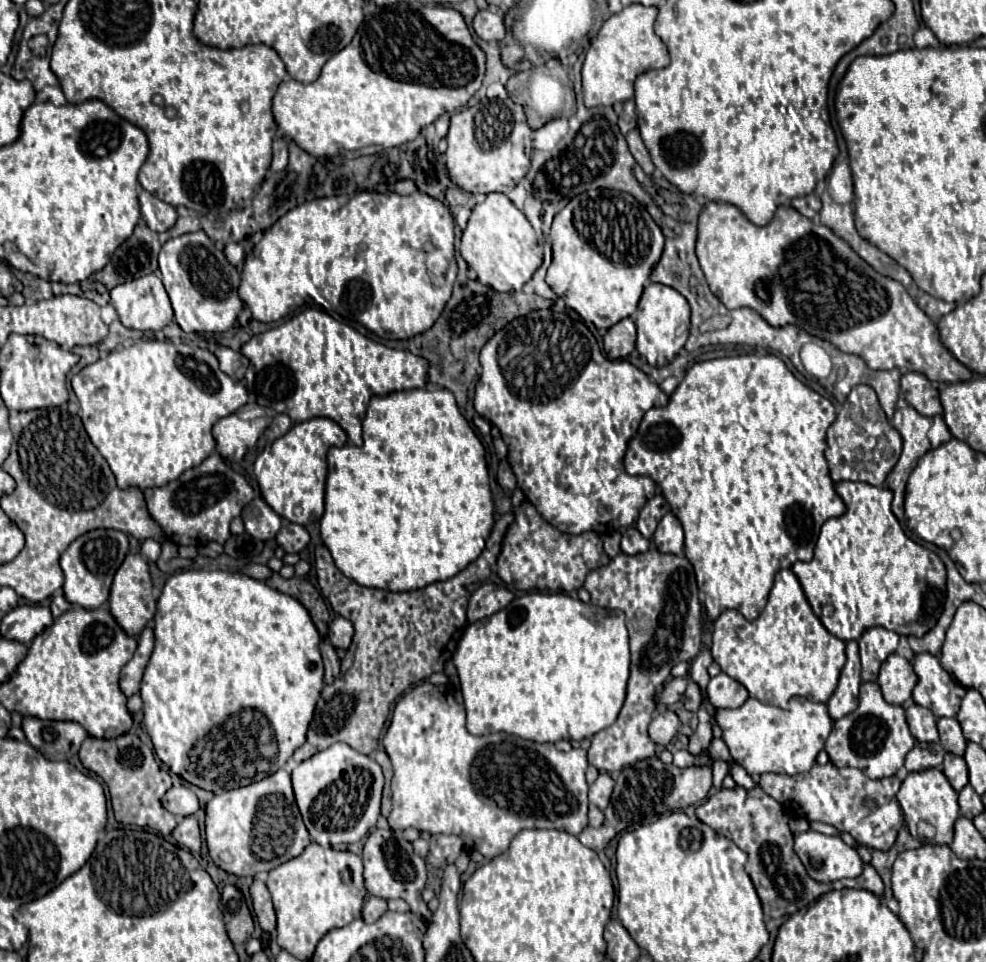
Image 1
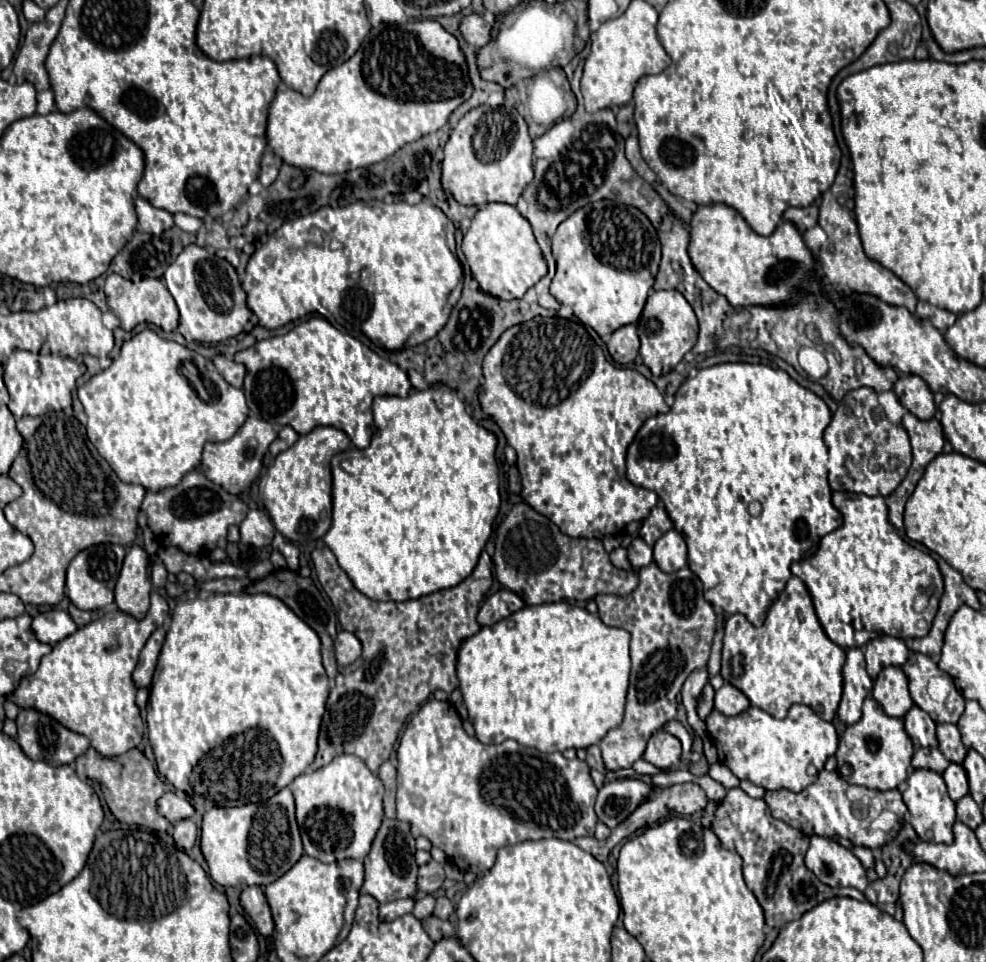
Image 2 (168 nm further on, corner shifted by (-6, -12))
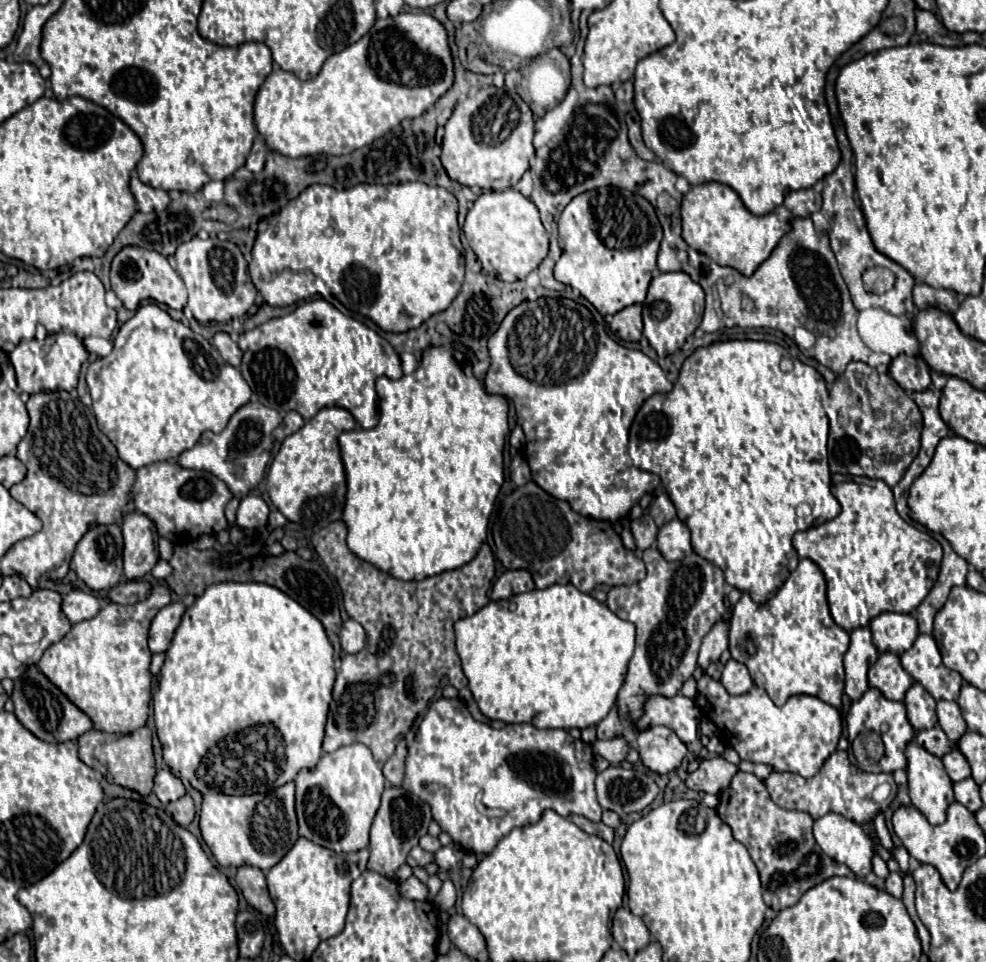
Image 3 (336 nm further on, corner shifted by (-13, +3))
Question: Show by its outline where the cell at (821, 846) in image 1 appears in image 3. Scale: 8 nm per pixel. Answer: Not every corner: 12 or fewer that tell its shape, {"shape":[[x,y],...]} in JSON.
{"shape":[[838,813],[814,821],[828,857],[856,875],[872,871],[872,841]]}

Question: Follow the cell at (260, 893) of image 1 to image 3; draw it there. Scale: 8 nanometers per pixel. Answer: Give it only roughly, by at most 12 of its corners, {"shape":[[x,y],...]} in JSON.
{"shape":[[240,867],[236,883],[262,915],[274,915],[264,873]]}

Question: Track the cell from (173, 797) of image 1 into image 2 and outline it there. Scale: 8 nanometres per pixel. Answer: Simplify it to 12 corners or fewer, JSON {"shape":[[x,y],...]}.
{"shape":[[175,792],[159,798],[157,810],[169,822],[195,816],[195,808]]}

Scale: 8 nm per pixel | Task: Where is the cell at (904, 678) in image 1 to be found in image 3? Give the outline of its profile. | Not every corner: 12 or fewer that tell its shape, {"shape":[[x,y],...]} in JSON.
{"shape":[[882,653],[868,671],[870,687],[902,701],[914,679],[894,653]]}

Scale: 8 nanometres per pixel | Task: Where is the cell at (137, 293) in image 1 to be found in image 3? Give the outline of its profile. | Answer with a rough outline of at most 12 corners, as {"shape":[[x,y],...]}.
{"shape":[[126,245],[112,291],[130,311],[144,299],[182,309],[184,281],[156,251]]}

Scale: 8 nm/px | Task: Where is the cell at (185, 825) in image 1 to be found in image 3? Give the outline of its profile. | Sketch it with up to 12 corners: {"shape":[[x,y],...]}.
{"shape":[[190,795],[168,803],[166,809],[178,825],[188,827],[196,809]]}

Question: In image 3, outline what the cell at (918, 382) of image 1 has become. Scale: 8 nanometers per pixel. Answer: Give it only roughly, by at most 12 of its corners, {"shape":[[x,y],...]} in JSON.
{"shape":[[894,357],[888,375],[904,391],[932,385],[922,357]]}

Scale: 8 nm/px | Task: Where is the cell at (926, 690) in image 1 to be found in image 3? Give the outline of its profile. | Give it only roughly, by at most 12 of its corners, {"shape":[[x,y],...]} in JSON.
{"shape":[[932,635],[900,655],[904,671],[938,701],[956,701],[962,677],[942,665]]}

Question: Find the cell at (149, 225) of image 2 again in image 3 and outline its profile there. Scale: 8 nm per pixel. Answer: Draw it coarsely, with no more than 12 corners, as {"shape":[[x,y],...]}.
{"shape":[[130,173],[130,191],[138,211],[164,211],[170,197],[162,189],[144,185]]}

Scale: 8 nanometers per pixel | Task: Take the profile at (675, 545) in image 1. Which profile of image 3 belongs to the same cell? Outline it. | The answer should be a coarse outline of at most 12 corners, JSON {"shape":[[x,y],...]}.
{"shape":[[680,519],[658,531],[666,561],[692,555],[690,531]]}

